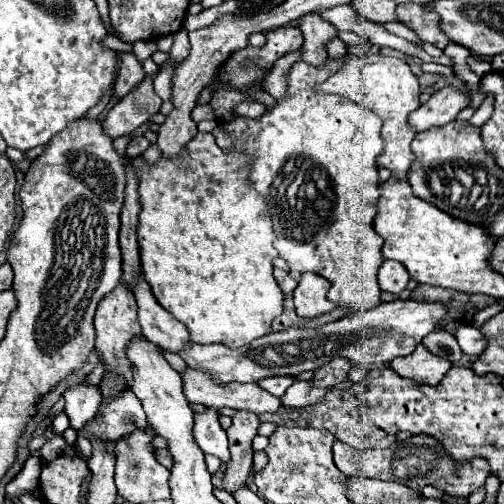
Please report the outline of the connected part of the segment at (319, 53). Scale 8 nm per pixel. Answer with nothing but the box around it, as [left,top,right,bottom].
[301,13,337,67]

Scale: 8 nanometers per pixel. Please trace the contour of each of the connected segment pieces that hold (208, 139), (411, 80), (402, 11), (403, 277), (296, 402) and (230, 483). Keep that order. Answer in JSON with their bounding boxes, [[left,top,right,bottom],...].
[[133,133,285,347],[317,55,419,179],[397,5,449,49],[377,259,409,293],[281,381,327,407],[223,411,261,493]]

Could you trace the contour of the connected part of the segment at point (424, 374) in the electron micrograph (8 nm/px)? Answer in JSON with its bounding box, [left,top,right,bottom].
[391,345,452,385]

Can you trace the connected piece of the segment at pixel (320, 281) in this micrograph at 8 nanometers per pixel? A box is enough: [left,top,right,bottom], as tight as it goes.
[293,273,337,317]

